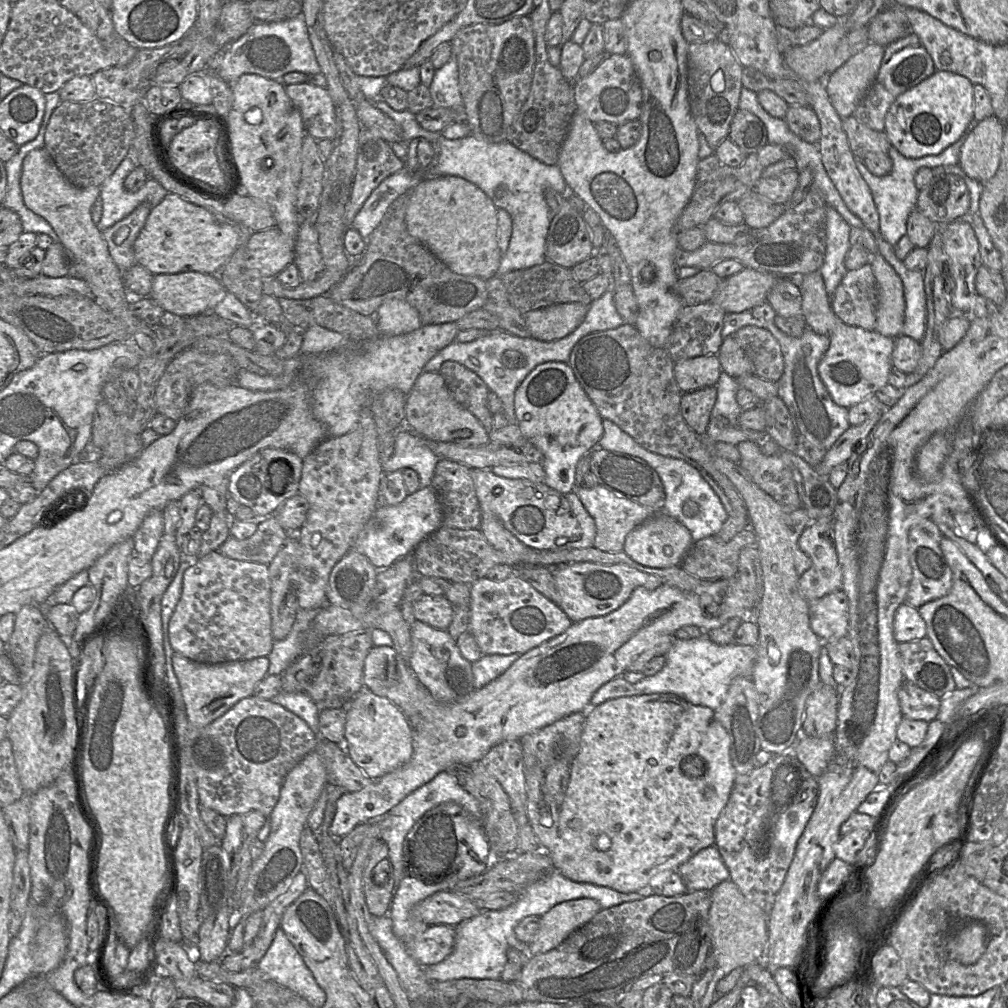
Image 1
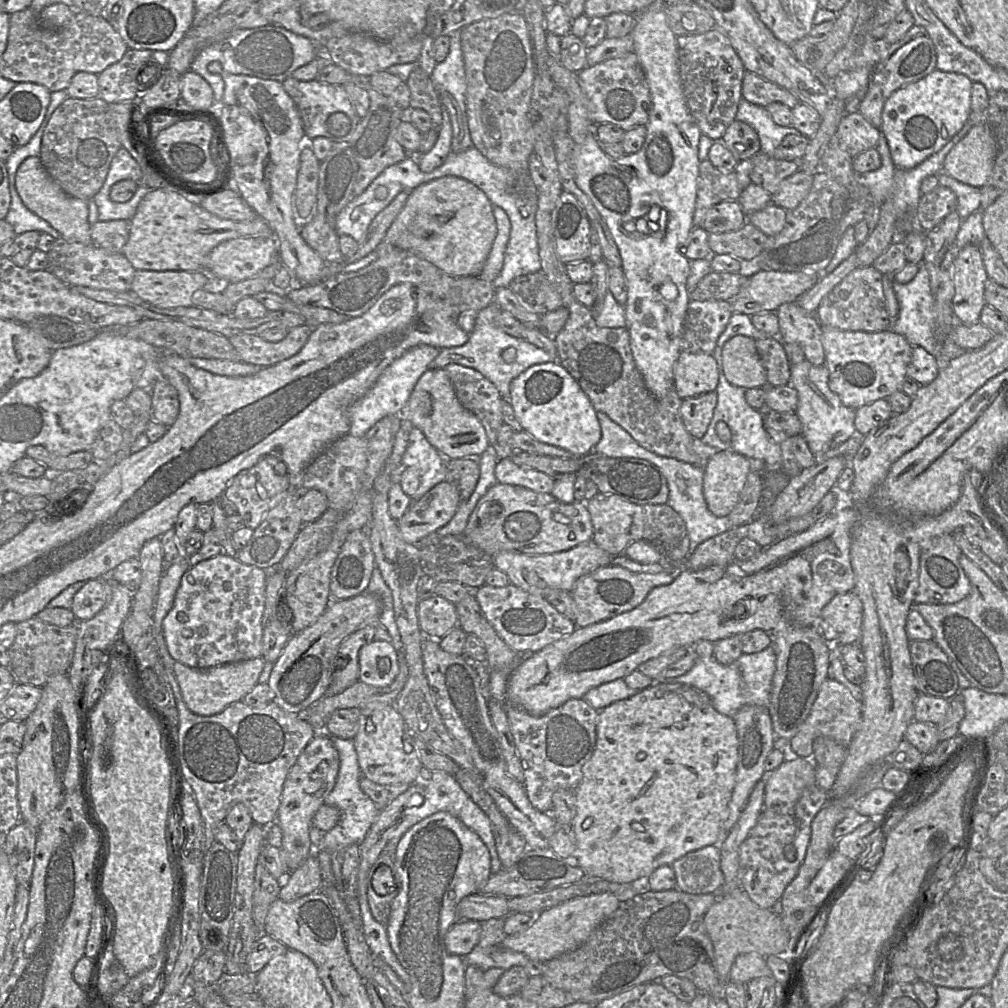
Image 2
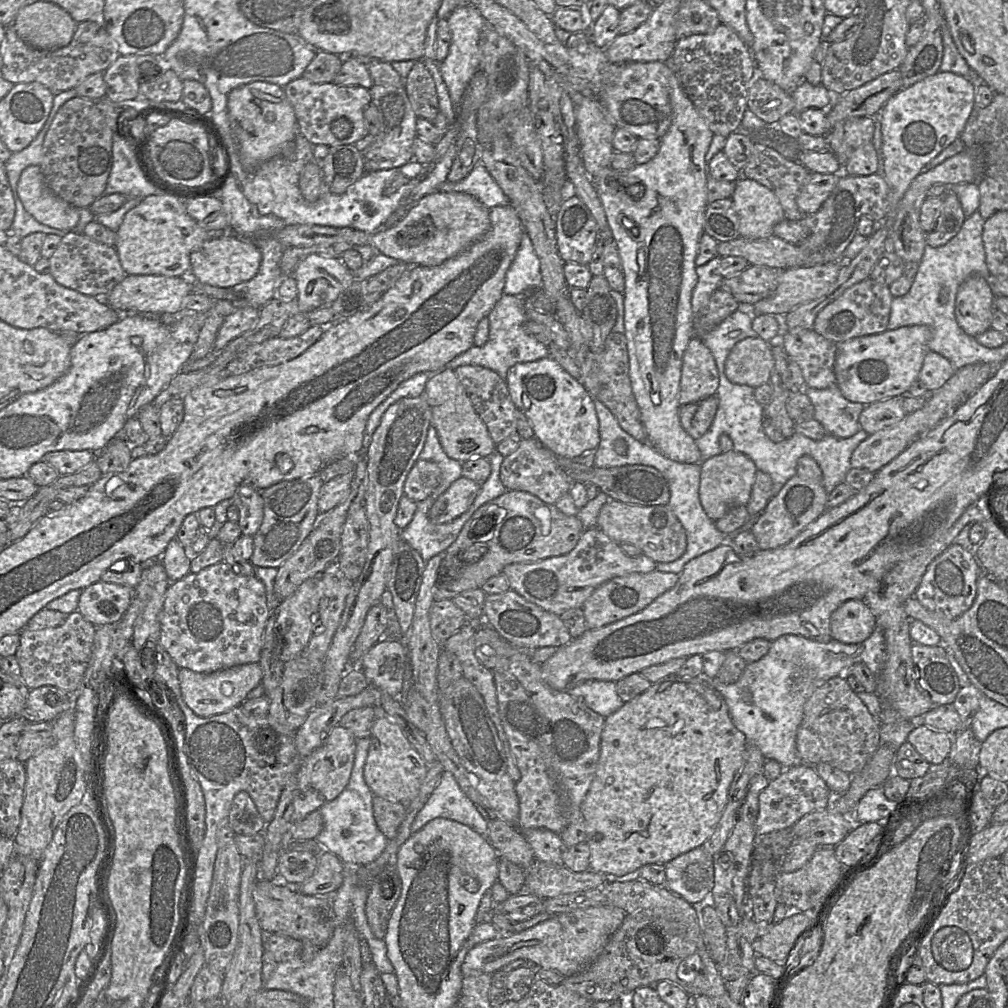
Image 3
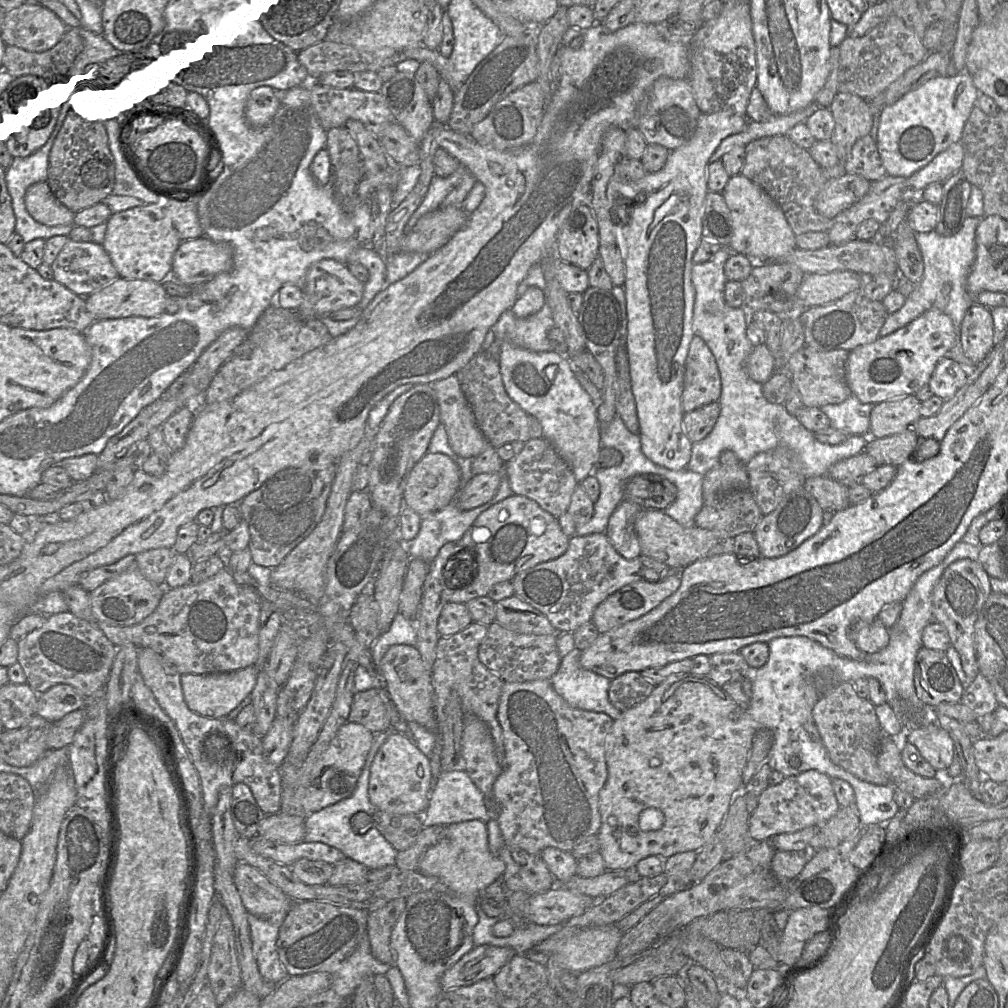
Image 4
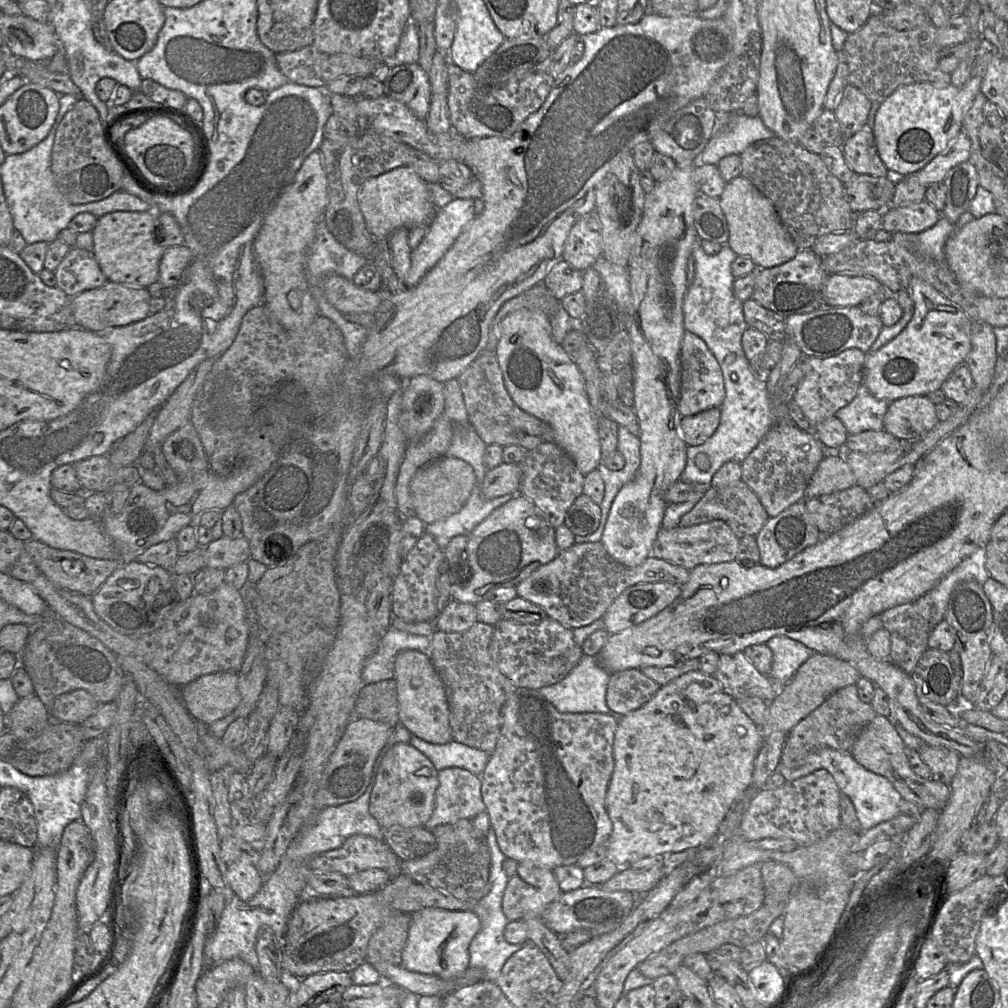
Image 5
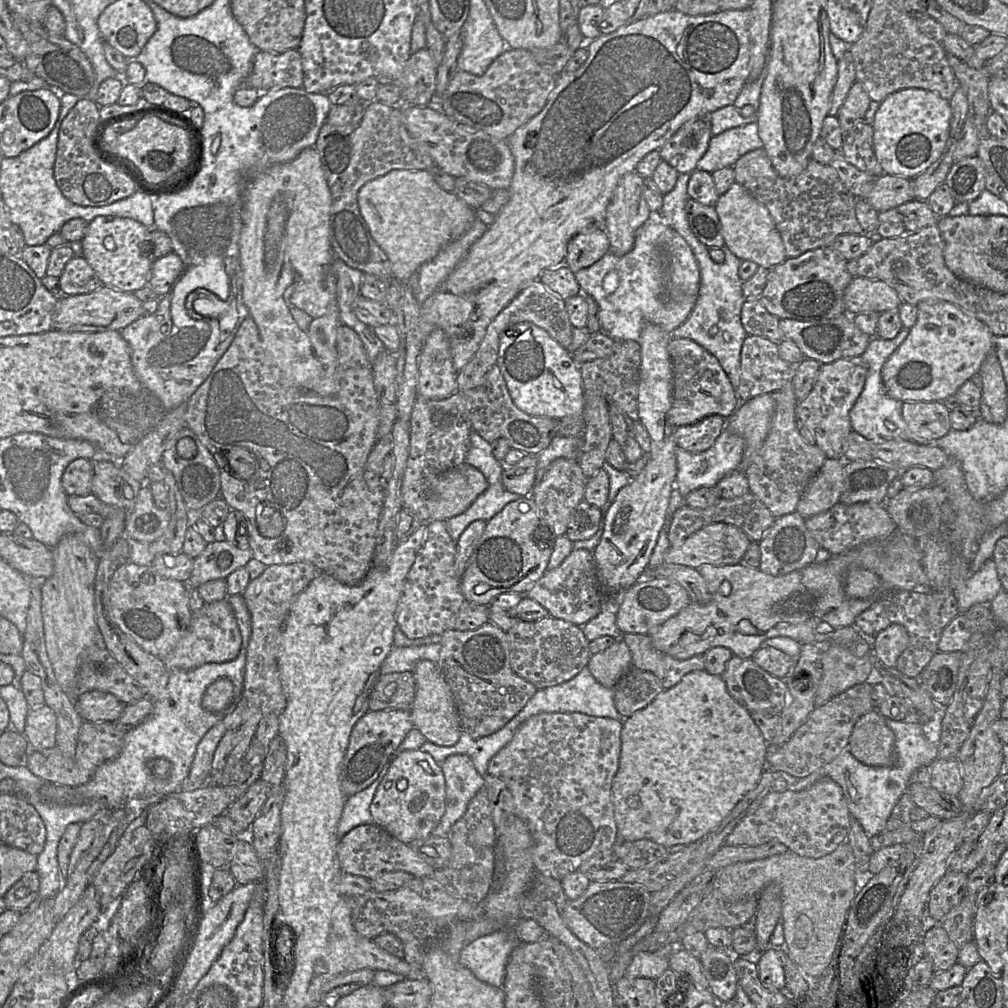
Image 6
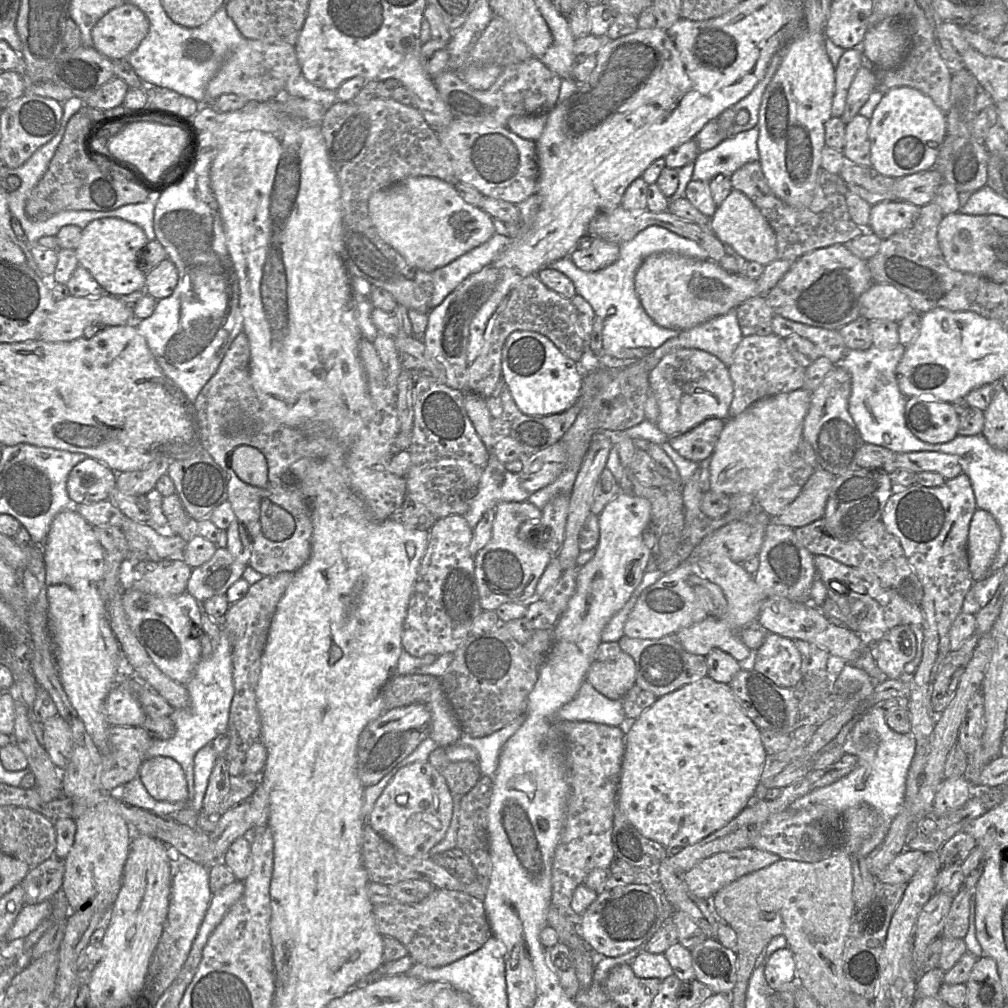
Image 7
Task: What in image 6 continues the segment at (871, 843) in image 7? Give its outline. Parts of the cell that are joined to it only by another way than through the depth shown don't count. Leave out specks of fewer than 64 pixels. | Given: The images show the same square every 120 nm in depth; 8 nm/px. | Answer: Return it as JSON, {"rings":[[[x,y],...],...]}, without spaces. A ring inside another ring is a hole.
{"rings":[[[909,715],[904,721],[894,721],[885,717],[885,722],[895,735],[897,762],[894,766],[865,765],[846,749],[833,761],[807,777],[798,779],[789,787],[795,791],[802,791],[822,778],[832,779],[841,787],[851,817],[860,823],[869,839],[885,830],[893,808],[907,790],[915,771],[921,766],[928,767],[938,758],[938,731],[928,732],[927,727],[913,715]]]}

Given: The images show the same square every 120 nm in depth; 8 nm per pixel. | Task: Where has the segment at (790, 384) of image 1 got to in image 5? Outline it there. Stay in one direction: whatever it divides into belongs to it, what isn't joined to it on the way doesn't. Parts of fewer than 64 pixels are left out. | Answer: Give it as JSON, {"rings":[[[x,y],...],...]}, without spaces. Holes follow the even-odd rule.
{"rings":[[[864,383],[858,388],[854,399],[835,413],[849,434],[858,434],[867,430],[884,430],[884,416],[890,402],[876,398]]]}

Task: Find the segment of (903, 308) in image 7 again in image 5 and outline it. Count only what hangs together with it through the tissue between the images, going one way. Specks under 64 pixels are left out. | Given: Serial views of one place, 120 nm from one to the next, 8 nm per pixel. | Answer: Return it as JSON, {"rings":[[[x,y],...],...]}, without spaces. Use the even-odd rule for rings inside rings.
{"rings":[[[840,272],[827,276],[823,298],[827,307],[859,306],[864,299],[883,290],[884,286],[873,277]]]}

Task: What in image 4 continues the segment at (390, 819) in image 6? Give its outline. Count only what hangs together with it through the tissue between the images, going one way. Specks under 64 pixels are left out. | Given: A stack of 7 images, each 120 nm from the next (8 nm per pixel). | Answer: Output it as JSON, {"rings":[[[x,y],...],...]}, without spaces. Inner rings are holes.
{"rings":[[[395,732],[380,746],[371,763],[368,796],[377,810],[395,815],[422,815],[428,805],[433,782],[429,758],[409,737]]]}

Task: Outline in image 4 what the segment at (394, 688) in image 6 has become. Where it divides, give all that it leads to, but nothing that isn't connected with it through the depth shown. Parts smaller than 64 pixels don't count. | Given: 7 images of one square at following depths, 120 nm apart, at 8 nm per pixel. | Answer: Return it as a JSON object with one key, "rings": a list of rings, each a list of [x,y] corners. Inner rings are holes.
{"rings":[[[385,687],[357,692],[353,696],[347,722],[361,724],[371,733],[385,732],[391,728],[391,704]]]}

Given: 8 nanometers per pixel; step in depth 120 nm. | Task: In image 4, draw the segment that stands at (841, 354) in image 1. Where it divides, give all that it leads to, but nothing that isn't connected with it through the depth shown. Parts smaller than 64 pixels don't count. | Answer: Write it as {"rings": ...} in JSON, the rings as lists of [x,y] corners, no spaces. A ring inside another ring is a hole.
{"rings":[[[931,308],[895,332],[851,350],[846,365],[849,388],[862,403],[877,404],[915,394],[928,385],[936,364],[947,355],[956,340],[951,318],[939,309]]]}

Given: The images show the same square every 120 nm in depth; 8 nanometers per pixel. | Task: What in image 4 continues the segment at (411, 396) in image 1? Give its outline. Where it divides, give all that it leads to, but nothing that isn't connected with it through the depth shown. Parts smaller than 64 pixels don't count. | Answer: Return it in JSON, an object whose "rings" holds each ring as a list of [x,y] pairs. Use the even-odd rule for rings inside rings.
{"rings":[[[450,375],[428,384],[436,394],[440,421],[445,427],[452,450],[463,458],[475,458],[490,447],[478,427],[457,376]]]}

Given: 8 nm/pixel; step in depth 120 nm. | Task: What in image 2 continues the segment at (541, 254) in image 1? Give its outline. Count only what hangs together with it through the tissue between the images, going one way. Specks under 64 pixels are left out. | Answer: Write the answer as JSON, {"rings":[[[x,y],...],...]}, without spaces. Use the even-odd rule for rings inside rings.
{"rings":[[[472,146],[461,153],[450,152],[443,164],[428,173],[428,176],[430,180],[425,183],[445,176],[463,178],[481,189],[493,205],[501,207],[507,213],[511,233],[503,267],[493,281],[495,288],[509,287],[514,278],[542,270],[536,229],[538,190],[529,172],[519,177],[518,182],[514,171],[491,163],[475,146]]]}

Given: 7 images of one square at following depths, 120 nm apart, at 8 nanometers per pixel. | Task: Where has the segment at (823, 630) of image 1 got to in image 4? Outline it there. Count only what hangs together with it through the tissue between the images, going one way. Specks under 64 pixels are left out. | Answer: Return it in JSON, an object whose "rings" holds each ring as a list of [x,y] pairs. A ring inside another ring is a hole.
{"rings":[[[877,619],[871,623],[857,621],[851,625],[849,637],[860,650],[872,654],[888,645],[889,629]]]}

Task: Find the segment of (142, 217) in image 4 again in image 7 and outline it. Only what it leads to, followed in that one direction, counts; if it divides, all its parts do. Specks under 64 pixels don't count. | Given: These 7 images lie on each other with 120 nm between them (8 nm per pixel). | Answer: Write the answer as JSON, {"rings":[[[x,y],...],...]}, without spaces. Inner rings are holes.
{"rings":[[[101,218],[82,229],[75,255],[79,265],[90,272],[104,293],[119,297],[144,290],[146,273],[141,269],[139,257],[148,242],[138,225],[120,218]]]}

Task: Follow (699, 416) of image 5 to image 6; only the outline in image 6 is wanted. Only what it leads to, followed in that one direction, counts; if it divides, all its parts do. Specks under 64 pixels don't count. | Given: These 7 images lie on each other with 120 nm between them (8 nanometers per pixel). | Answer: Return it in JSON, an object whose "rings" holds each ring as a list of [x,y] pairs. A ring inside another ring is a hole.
{"rings":[[[710,415],[701,421],[674,428],[676,446],[690,453],[708,450],[725,429],[726,419],[720,415]]]}

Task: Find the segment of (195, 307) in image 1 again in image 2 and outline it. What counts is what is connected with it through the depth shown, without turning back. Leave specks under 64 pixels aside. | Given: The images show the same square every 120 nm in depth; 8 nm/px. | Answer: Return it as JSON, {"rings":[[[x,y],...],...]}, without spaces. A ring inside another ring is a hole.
{"rings":[[[136,271],[130,291],[158,308],[190,307],[194,293],[204,289],[207,282],[201,271]]]}

